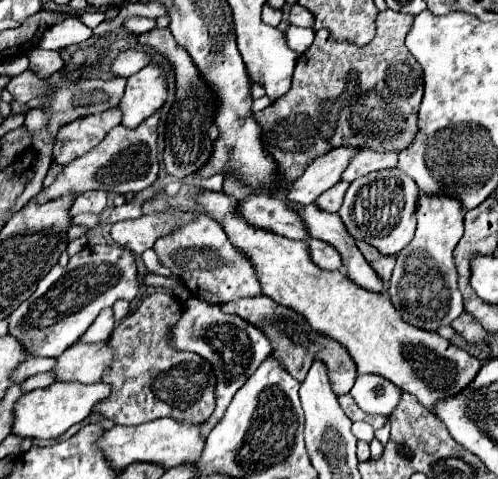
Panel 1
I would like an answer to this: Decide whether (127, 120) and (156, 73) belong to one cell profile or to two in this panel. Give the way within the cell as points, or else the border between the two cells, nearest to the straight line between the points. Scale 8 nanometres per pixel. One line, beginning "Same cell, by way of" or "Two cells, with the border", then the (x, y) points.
Same cell, by way of (143, 103), (149, 79)

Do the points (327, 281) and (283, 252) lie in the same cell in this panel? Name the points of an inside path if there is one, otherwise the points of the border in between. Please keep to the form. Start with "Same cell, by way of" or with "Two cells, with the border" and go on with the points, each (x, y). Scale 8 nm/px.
Same cell, by way of (302, 277)

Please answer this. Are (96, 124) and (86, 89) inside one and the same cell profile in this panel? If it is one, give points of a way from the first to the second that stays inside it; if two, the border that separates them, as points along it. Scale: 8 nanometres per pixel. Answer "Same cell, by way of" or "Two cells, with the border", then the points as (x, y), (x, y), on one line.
Two cells, with the border (53, 161), (54, 142), (56, 142), (57, 133), (62, 126), (72, 123), (78, 118), (104, 113), (106, 110), (119, 106)

